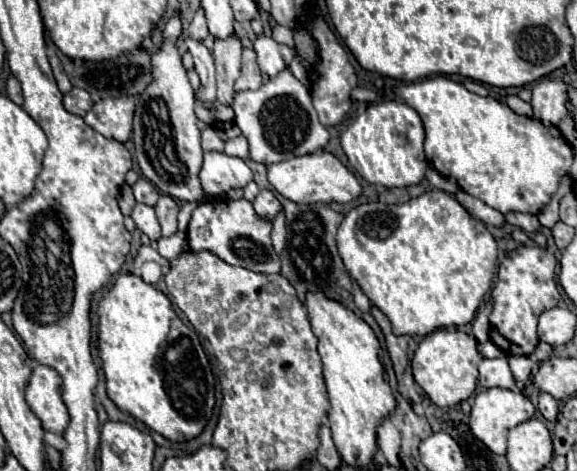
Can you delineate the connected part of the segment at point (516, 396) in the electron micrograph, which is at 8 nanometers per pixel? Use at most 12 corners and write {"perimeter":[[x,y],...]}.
{"perimeter":[[520,391],[476,395],[470,431],[492,453],[506,453],[510,427],[534,415]]}

